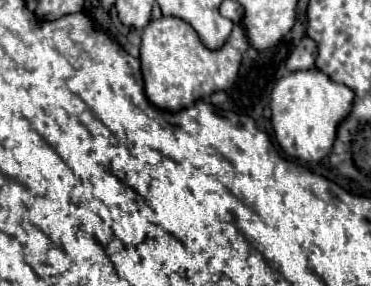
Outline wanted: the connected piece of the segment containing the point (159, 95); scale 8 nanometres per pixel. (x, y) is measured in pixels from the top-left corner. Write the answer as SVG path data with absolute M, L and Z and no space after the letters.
M163 16L159 20L151 20L149 26L143 28L139 48L145 96L155 108L163 112L179 112L199 100L209 98L213 92L229 90L237 78L241 56L247 48L249 42L241 24L235 24L231 38L221 50L209 50L203 46L197 32L181 18Z

